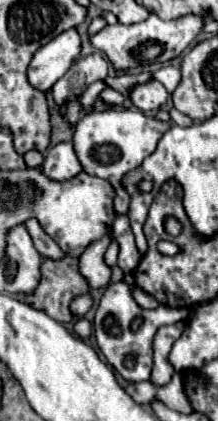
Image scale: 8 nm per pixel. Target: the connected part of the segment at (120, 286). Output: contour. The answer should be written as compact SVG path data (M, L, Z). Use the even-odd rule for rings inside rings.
M111 283L97 307L93 329L97 337L97 345L105 359L115 367L115 371L127 379L127 381L147 381L151 375L153 367L153 335L161 325L171 325L171 323L181 323L187 319L189 309L185 307L167 307L159 305L157 309L141 309L133 295L131 295L131 285L127 283Z

